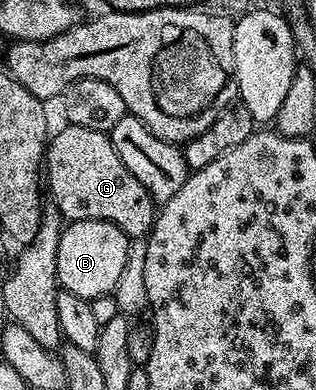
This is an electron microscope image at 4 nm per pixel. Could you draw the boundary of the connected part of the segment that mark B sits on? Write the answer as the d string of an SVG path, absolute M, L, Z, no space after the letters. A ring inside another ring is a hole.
M105 220L67 222L57 244L57 280L60 287L73 296L100 298L112 293L121 274L125 271L130 241L117 224Z

